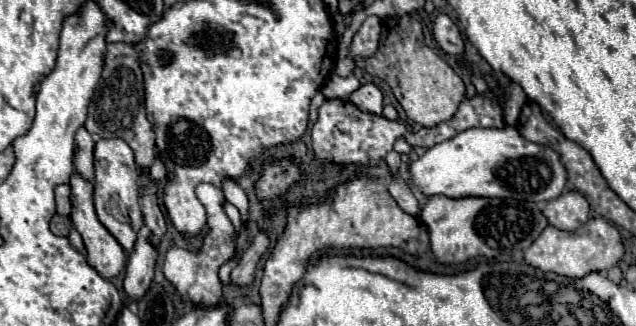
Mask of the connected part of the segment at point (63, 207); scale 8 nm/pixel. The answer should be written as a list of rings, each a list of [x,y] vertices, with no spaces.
[[[60,184],[56,190],[56,212],[60,216],[68,216],[72,206],[70,206],[70,186],[68,184]]]

